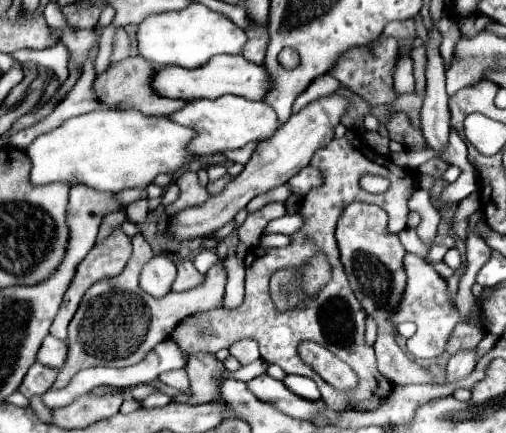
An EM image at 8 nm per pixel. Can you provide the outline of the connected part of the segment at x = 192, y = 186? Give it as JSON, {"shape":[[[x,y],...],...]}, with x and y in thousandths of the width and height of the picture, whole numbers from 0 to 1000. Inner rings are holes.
{"shape":[[[366,395],[350,413],[350,423],[354,423],[358,450],[354,450],[354,460],[346,469],[338,469],[330,478],[330,497],[350,492],[354,483],[366,483],[366,478],[377,478],[377,473],[397,473],[413,455],[409,436],[393,427],[393,413],[389,413],[389,400],[385,395]]]}

